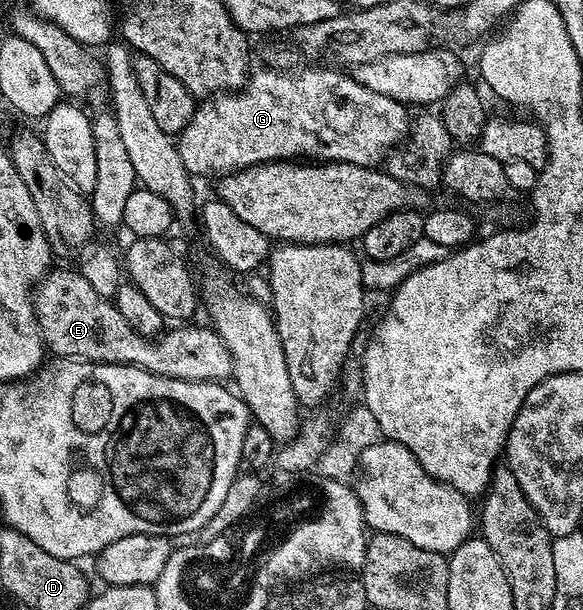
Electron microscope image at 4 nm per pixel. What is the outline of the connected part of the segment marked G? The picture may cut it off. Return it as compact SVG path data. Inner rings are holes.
M270 66L250 73L249 79L238 92L220 92L217 96L208 96L196 107L191 120L183 128L182 132L177 136L177 147L181 156L181 162L185 164L185 170L190 172L192 177L199 176L215 176L214 178L222 178L228 174L234 173L241 168L248 168L254 164L266 164L273 160L287 160L295 158L300 152L300 157L314 158L319 162L334 162L336 164L356 164L362 168L374 168L384 163L385 157L396 145L402 144L407 139L409 129L409 116L407 118L408 109L399 101L389 98L385 94L377 94L373 90L369 90L369 86L361 86L361 82L355 80L354 75L343 72L334 72L331 68L303 68L300 72L296 70L276 70Z

